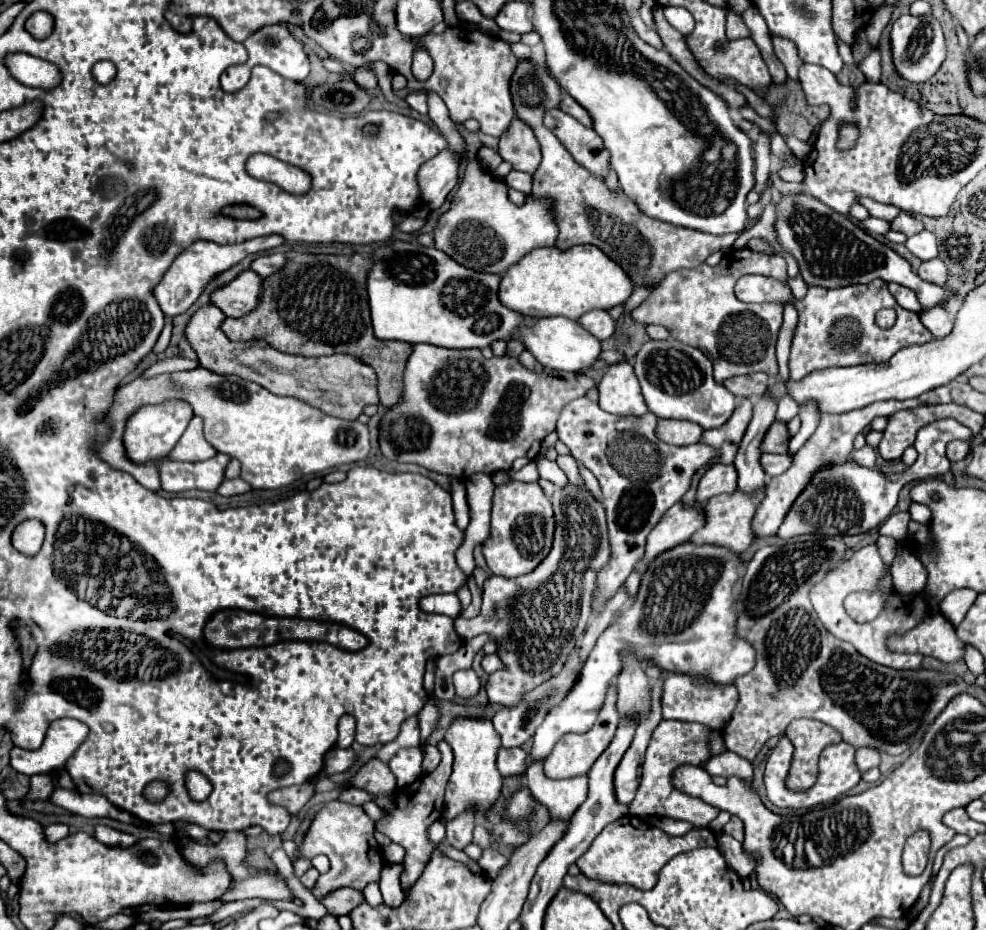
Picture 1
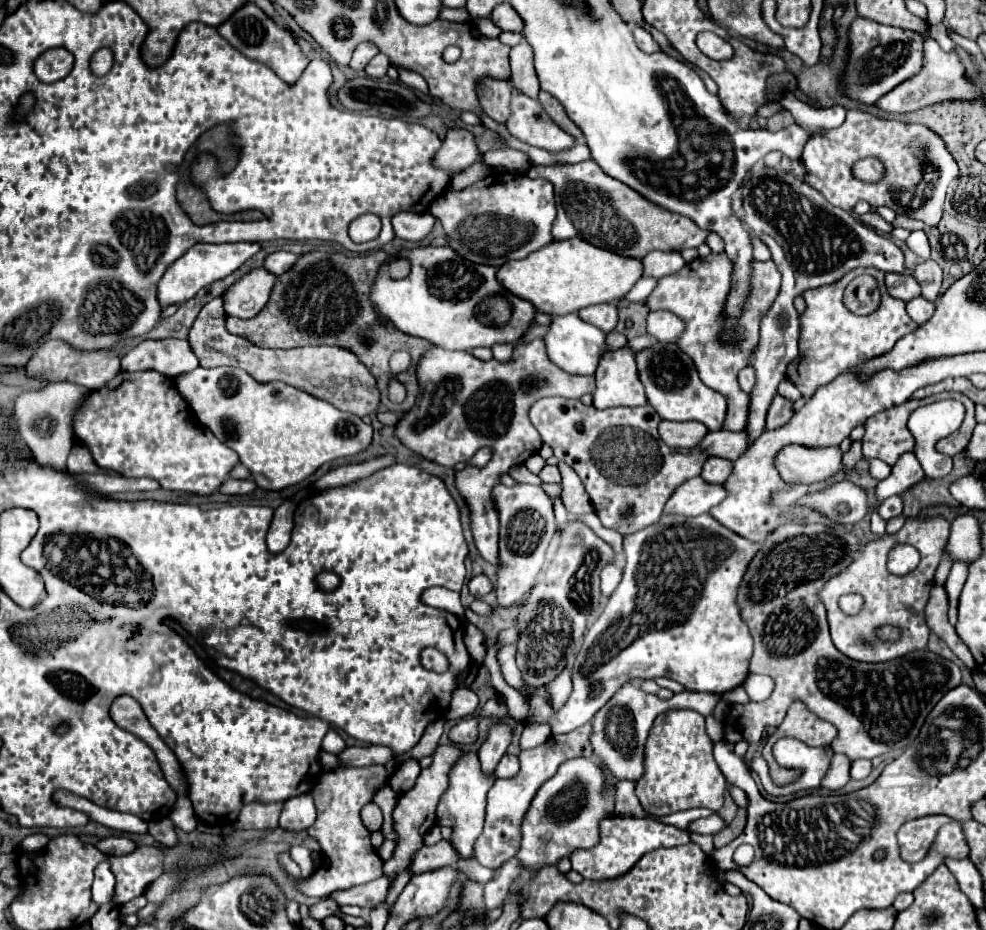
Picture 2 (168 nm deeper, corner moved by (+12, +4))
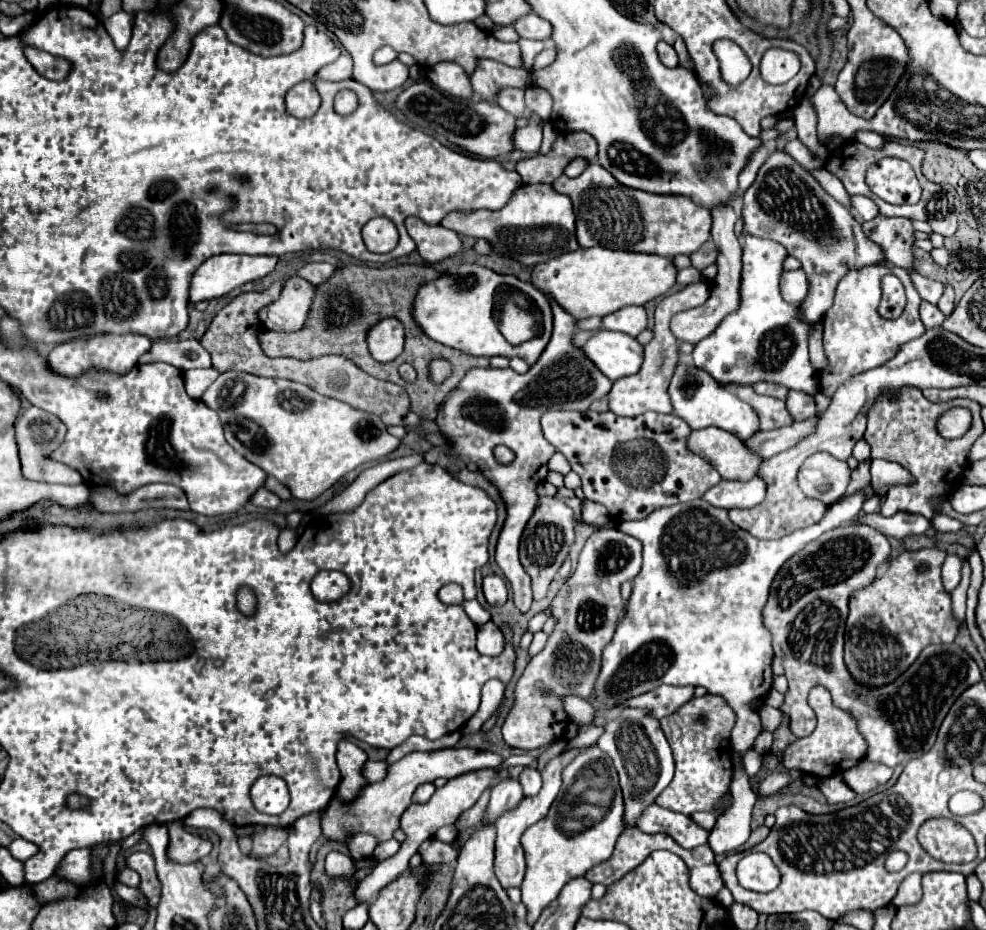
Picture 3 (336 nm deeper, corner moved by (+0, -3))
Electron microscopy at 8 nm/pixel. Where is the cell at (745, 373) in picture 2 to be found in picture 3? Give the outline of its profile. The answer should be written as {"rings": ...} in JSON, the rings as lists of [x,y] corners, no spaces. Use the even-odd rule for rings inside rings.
{"rings":[[[759,382],[753,388],[755,388],[757,394],[773,396],[773,398],[779,398],[779,400],[787,400],[787,394],[789,394],[789,388],[783,388],[783,386],[777,386],[777,384],[769,384],[769,382]]]}

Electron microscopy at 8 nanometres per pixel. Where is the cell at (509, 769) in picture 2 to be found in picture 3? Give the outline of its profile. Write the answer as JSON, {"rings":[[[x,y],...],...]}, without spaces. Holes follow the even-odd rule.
{"rings":[[[525,768],[519,776],[519,782],[527,796],[535,796],[541,790],[541,774],[535,768]]]}

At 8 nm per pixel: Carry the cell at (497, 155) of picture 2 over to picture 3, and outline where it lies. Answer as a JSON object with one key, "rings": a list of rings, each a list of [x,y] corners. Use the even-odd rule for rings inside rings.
{"rings":[[[559,134],[547,156],[539,154],[535,158],[519,160],[517,172],[525,184],[553,184],[571,160],[583,158],[587,162],[595,162],[595,156],[597,144],[589,134]]]}

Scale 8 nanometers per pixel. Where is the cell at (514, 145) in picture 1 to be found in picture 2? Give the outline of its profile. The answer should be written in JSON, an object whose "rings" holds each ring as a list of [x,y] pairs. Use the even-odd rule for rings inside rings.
{"rings":[[[487,77],[477,85],[477,91],[479,91],[479,101],[483,105],[485,115],[489,115],[497,123],[507,123],[511,115],[509,103],[513,95],[511,81],[495,81]]]}

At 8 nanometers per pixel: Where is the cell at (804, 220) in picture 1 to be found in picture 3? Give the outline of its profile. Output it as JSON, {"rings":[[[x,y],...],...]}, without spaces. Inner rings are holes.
{"rings":[[[775,150],[765,164],[759,168],[755,182],[745,190],[743,194],[743,232],[749,236],[757,238],[769,238],[781,242],[787,250],[789,256],[795,256],[801,260],[805,274],[809,274],[809,298],[801,304],[801,316],[805,316],[807,322],[819,322],[823,314],[827,312],[827,306],[833,304],[835,298],[835,288],[839,280],[853,268],[869,266],[869,264],[879,264],[881,262],[881,250],[877,250],[877,244],[869,242],[861,230],[861,224],[851,216],[849,208],[839,204],[833,196],[829,196],[821,184],[815,180],[815,176],[799,166],[787,152]]]}

